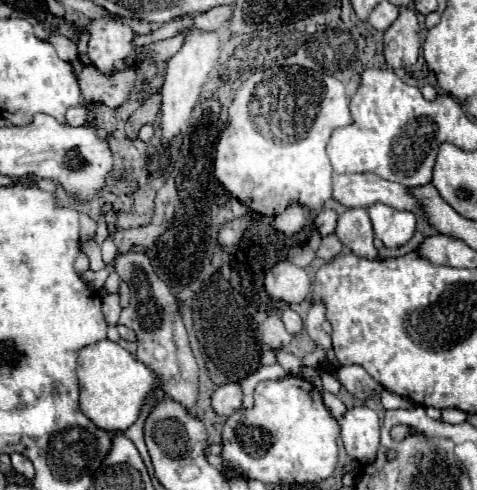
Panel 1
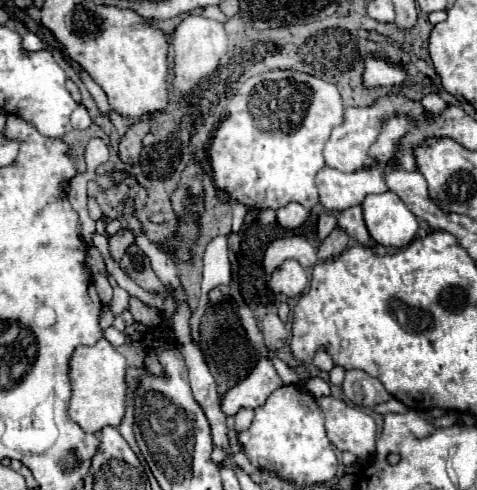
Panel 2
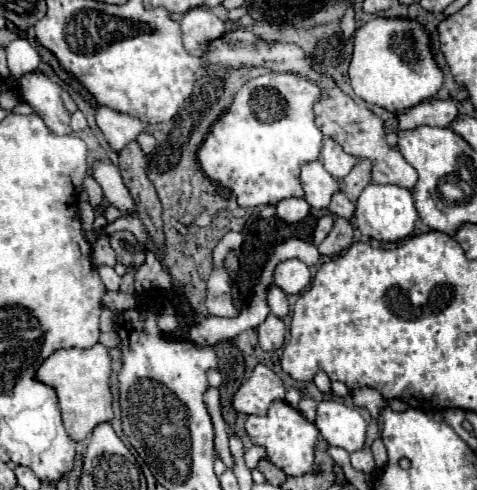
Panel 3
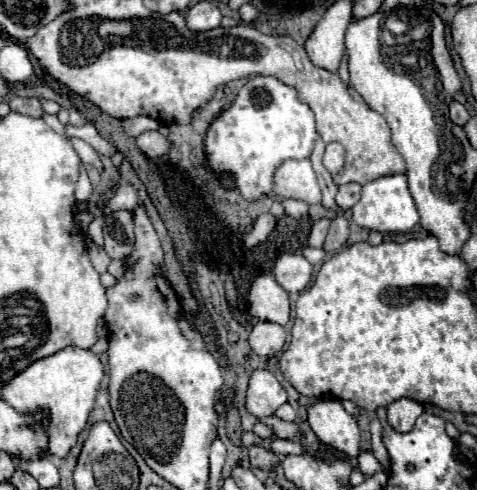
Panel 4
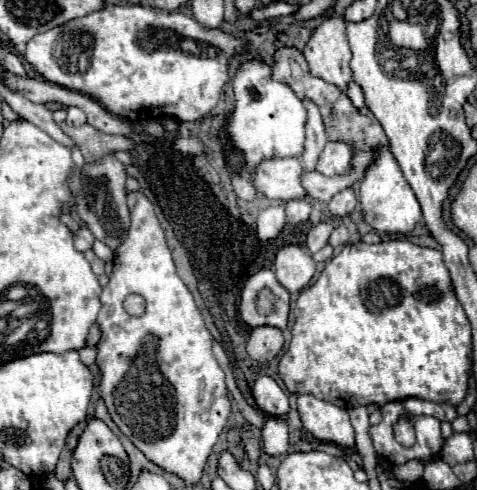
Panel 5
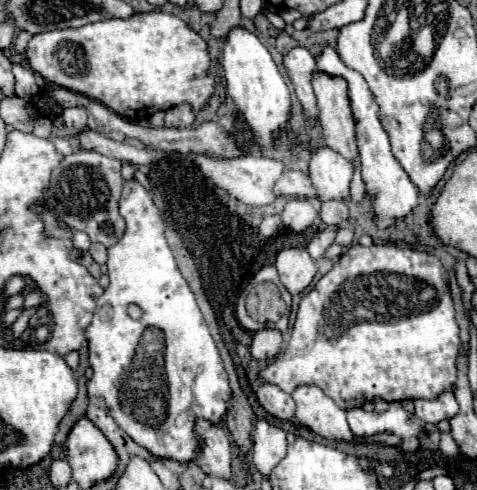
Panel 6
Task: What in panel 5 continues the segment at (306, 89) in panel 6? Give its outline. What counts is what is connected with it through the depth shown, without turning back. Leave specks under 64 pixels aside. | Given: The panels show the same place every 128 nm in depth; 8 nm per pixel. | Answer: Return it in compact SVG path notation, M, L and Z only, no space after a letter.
M302 100L302 104L304 104L306 112L308 112L308 120L306 120L304 154L300 156L300 160L304 160L306 170L314 170L316 160L318 160L322 148L328 142L328 136L326 136L326 130L324 130L320 108L316 108L316 104L312 104L312 100Z

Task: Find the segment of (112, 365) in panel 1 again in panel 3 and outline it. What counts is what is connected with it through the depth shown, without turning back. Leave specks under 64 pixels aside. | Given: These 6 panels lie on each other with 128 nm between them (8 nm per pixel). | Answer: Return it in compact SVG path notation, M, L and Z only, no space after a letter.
M94 344L92 348L86 348L86 350L80 350L80 348L56 350L36 370L36 380L56 390L64 428L68 436L72 436L72 440L82 442L90 436L94 426L98 426L100 422L112 420L114 414L110 410L110 404L112 404L110 370L112 370L110 356L102 344Z

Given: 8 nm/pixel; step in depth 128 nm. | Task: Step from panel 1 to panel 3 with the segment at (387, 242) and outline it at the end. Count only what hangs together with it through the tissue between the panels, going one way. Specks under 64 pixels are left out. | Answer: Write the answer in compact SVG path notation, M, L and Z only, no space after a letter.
M368 184L360 198L356 200L356 212L354 212L354 222L358 230L364 236L376 238L380 242L396 242L408 238L412 234L414 224L418 220L418 212L414 208L412 192L404 186L396 184Z

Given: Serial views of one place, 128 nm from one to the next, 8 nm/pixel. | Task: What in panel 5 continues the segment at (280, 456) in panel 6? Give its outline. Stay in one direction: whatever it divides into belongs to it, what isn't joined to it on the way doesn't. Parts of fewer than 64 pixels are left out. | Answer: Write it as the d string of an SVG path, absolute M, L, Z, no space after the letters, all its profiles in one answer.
M266 418L262 426L262 452L268 456L282 456L288 452L290 436L288 436L288 424L284 418Z

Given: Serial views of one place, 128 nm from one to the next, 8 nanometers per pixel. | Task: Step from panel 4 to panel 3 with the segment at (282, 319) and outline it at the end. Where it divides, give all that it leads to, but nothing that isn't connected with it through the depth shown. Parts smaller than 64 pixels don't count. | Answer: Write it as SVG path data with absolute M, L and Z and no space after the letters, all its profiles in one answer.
M270 284L266 288L266 304L270 308L270 314L284 318L290 312L290 304L288 304L288 296L284 294L284 290L280 290L276 284Z

